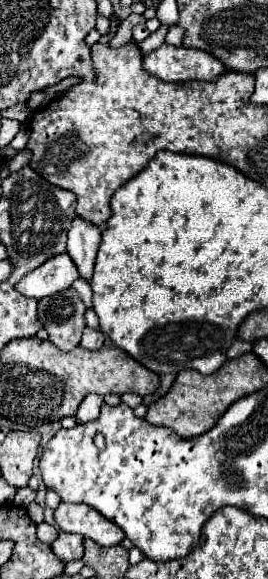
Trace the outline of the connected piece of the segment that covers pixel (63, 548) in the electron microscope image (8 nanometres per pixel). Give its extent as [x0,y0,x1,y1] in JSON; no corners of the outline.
[51,533,83,561]

